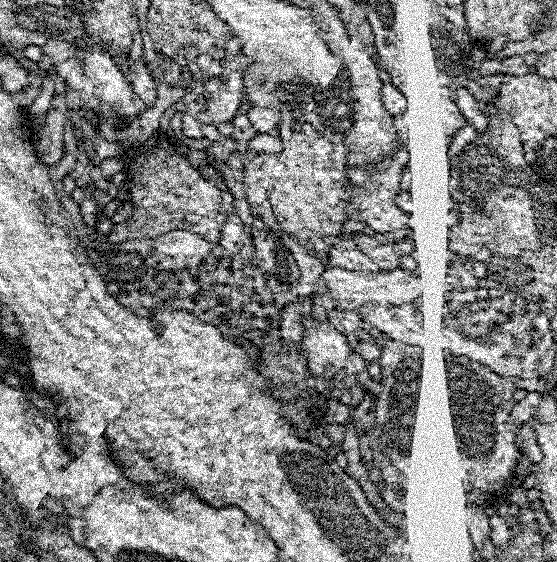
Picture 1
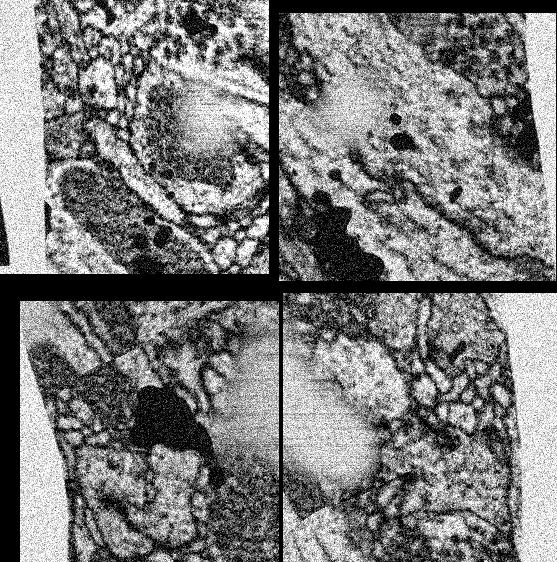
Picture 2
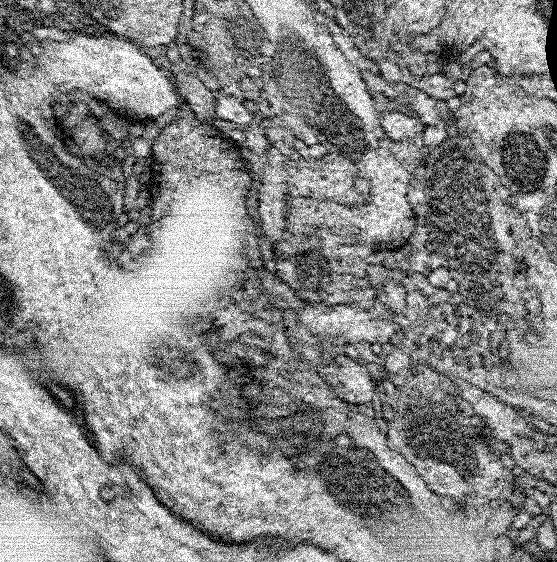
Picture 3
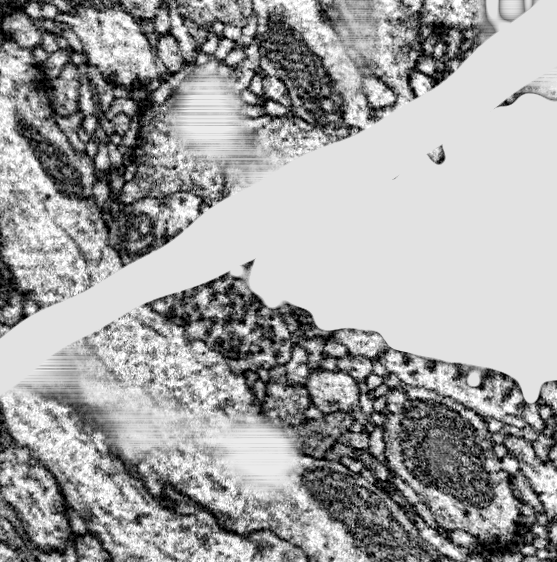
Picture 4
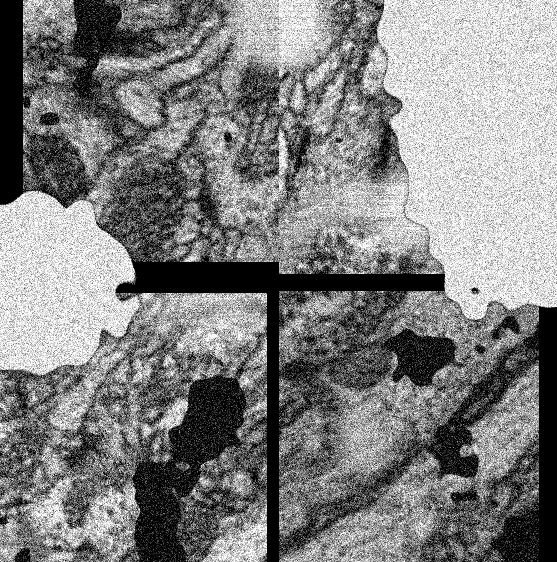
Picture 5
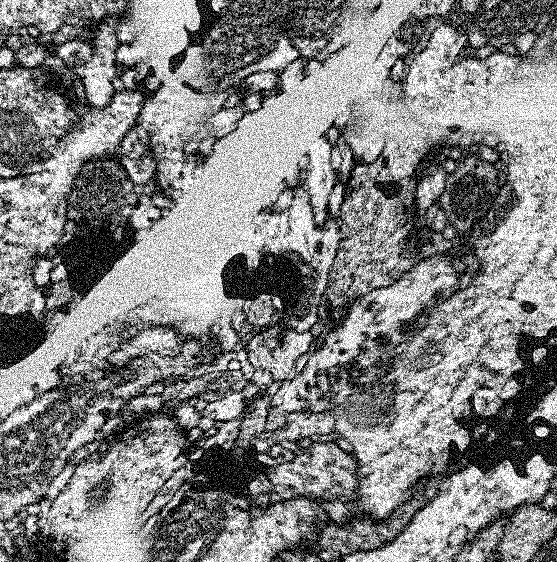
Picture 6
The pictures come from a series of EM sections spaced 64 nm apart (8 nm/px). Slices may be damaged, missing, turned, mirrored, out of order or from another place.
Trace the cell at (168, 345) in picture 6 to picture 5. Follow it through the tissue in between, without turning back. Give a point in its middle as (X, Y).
(73, 394)

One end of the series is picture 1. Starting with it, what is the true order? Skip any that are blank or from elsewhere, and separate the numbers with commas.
1, 4, 2, 3, 5, 6

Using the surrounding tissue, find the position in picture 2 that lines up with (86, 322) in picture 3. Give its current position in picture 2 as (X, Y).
(351, 57)

